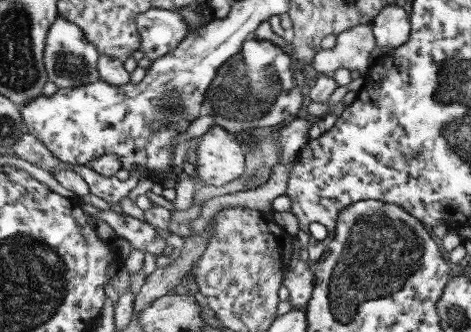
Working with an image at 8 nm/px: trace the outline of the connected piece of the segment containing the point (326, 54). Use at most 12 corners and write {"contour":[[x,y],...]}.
{"contour":[[371,25],[335,35],[311,66],[322,74],[358,70],[362,79],[375,55]]}

